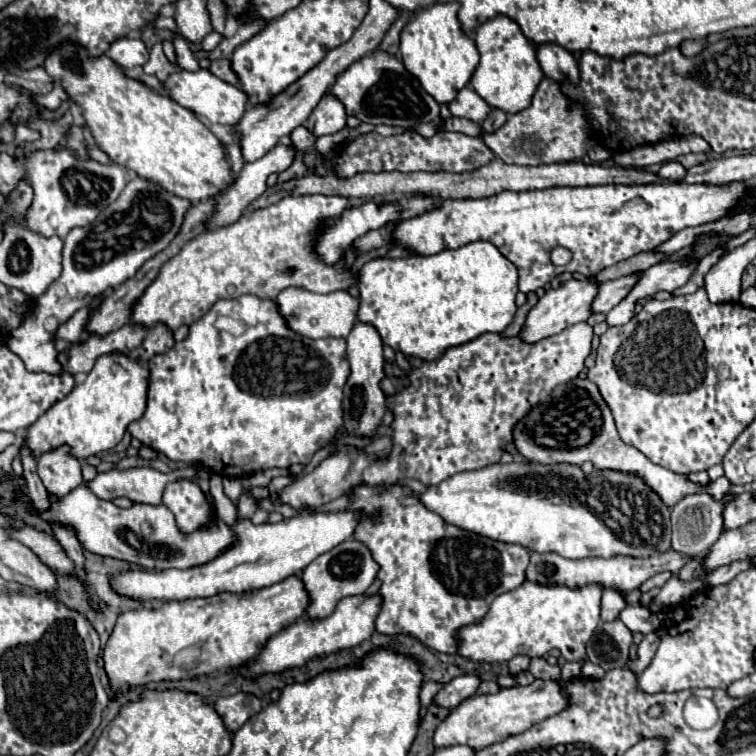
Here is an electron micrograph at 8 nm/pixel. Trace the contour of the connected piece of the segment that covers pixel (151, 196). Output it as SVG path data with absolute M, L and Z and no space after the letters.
M134 177L122 195L88 227L76 227L64 239L62 249L62 275L48 287L48 291L34 299L32 309L26 313L22 325L10 333L10 349L24 361L26 369L60 373L56 361L54 335L78 309L86 307L96 295L114 289L140 269L144 261L164 251L178 233L190 201L180 199L160 185Z

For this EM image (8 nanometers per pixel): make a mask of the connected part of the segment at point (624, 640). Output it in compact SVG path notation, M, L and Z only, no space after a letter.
M600 621L598 633L592 635L588 643L588 659L602 669L616 669L626 667L628 663L628 649L632 645L630 629L620 621Z

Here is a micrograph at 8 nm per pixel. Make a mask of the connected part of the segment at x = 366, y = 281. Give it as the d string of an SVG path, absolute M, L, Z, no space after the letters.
M474 241L474 243L468 243L460 249L444 249L436 255L430 255L430 257L420 257L420 255L408 255L408 257L402 257L402 259L372 259L368 261L362 269L360 269L360 275L358 275L358 289L360 289L360 307L356 311L356 319L360 323L368 323L372 327L376 327L376 331L380 333L380 339L384 345L392 347L394 351L400 351L404 357L418 357L418 359L424 359L424 361L430 361L430 359L436 359L440 357L448 347L456 347L456 345L462 345L462 343L468 343L484 333L502 333L514 319L514 313L516 313L516 293L518 293L518 271L516 267L488 241Z

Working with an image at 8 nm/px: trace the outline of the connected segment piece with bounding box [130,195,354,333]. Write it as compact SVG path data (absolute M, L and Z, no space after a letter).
M304 195L304 197L284 197L282 201L264 207L246 211L240 221L230 227L214 229L202 233L200 237L188 241L178 255L166 261L158 277L146 287L146 291L134 301L130 309L130 325L140 325L152 329L162 323L168 331L176 331L180 325L192 325L198 321L218 299L236 299L240 295L254 295L260 299L276 299L276 293L288 287L300 287L312 293L330 293L338 289L348 289L354 285L354 277L342 265L328 267L316 253L312 253L314 231L322 217L336 217L348 207L346 197L324 197L324 195Z

